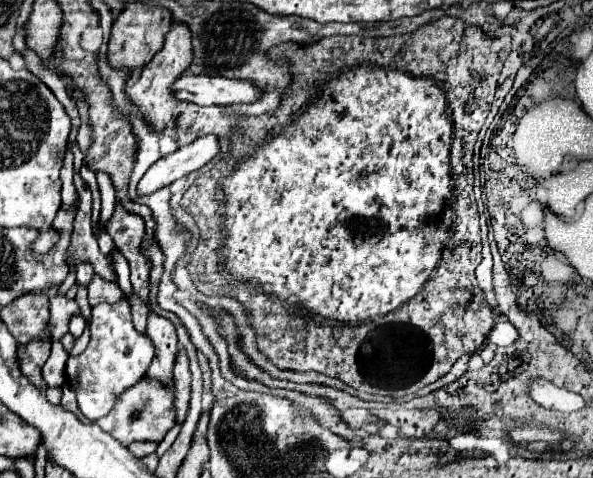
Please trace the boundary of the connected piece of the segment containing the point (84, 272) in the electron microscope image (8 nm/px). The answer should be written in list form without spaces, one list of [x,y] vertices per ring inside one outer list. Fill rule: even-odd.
[[[82,262],[82,264],[76,266],[76,280],[78,280],[78,282],[88,284],[90,278],[92,278],[92,274],[94,274],[94,270],[92,270],[92,266],[90,266],[88,262]]]

